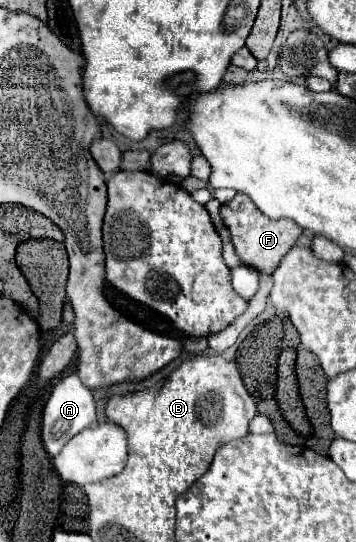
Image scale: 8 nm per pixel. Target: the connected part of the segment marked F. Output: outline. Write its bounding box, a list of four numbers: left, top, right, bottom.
[221,194,301,274]

